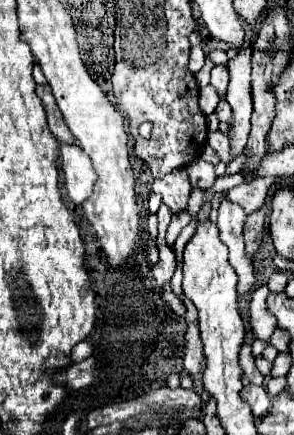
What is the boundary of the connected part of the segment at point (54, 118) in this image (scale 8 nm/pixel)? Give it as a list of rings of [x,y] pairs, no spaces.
[[[38,85],[36,93],[42,97],[42,103],[46,107],[46,113],[48,113],[48,127],[52,131],[52,135],[60,141],[60,143],[72,143],[74,137],[70,135],[70,131],[66,129],[64,121],[62,121],[62,115],[58,111],[58,105],[56,105],[56,99],[52,97],[52,91],[48,85]]]

